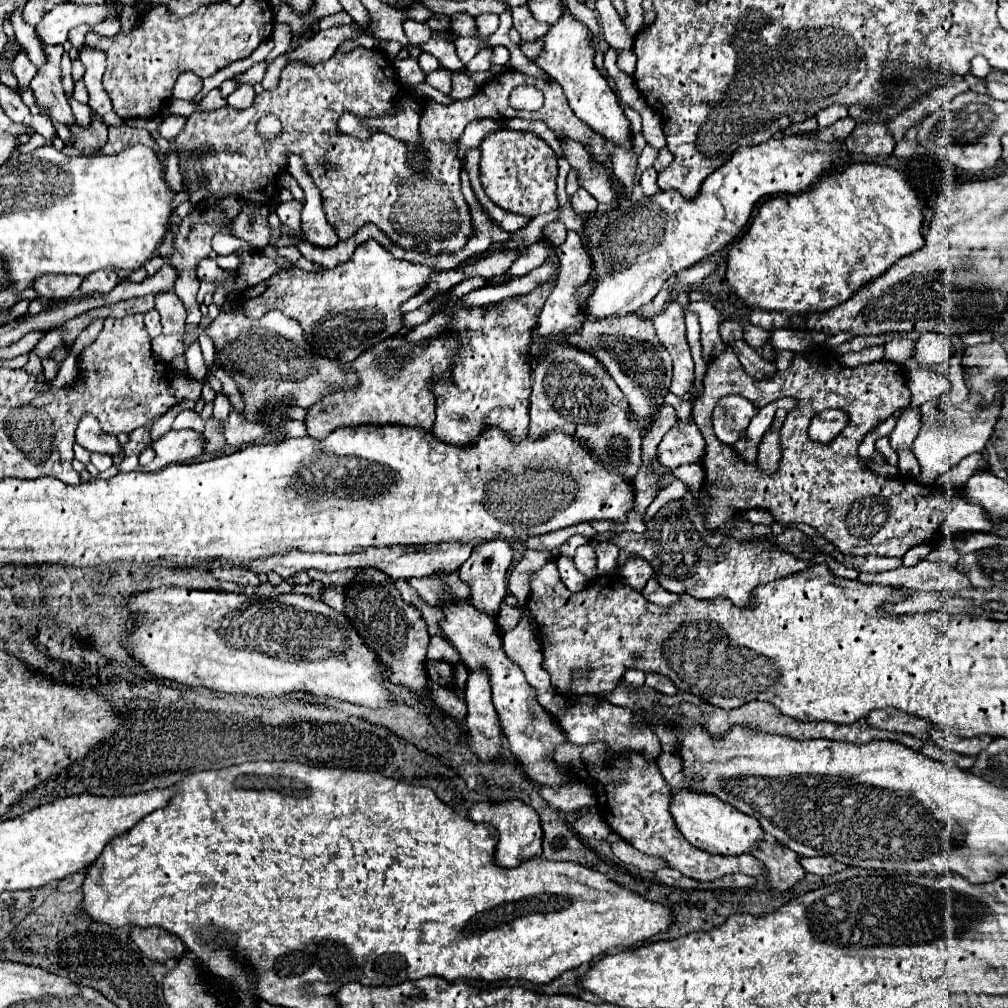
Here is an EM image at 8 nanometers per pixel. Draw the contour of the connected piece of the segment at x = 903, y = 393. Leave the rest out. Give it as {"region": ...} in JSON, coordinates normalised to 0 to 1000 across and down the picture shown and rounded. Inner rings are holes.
{"region":[[[722,340],[718,350],[708,354],[702,360],[700,372],[698,372],[698,392],[688,396],[688,420],[696,428],[700,436],[700,451],[698,451],[698,467],[700,467],[700,479],[698,487],[706,493],[706,501],[700,509],[700,521],[710,525],[716,523],[728,509],[736,509],[742,505],[760,505],[766,509],[768,517],[772,519],[802,519],[804,523],[812,525],[813,531],[823,537],[827,543],[833,545],[837,551],[873,551],[873,553],[895,553],[901,545],[915,541],[915,539],[927,539],[927,533],[931,537],[938,535],[940,529],[952,531],[952,529],[980,529],[986,523],[984,513],[978,509],[976,503],[964,499],[954,483],[915,483],[907,475],[883,475],[865,469],[861,463],[853,459],[851,441],[855,436],[869,426],[875,418],[879,418],[887,408],[901,404],[901,384],[899,384],[899,364],[885,360],[885,358],[869,358],[853,364],[835,364],[825,348],[812,346],[812,348],[798,348],[788,350],[786,360],[780,368],[772,368],[766,374],[760,376],[748,376],[744,374],[736,360],[732,358],[728,344]],[[718,392],[736,392],[748,402],[758,404],[774,394],[788,394],[792,396],[790,406],[786,406],[776,424],[774,424],[774,445],[776,455],[772,459],[772,465],[768,469],[758,469],[750,457],[742,459],[736,455],[736,451],[720,439],[714,439],[706,426],[706,408],[714,394]],[[817,406],[835,406],[841,412],[841,422],[835,426],[835,430],[825,436],[823,439],[812,439],[806,438],[802,432],[804,418],[808,412],[812,412]]]}

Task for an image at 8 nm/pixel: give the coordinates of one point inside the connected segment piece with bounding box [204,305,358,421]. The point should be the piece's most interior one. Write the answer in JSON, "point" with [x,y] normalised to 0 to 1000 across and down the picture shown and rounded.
{"point":[267,355]}

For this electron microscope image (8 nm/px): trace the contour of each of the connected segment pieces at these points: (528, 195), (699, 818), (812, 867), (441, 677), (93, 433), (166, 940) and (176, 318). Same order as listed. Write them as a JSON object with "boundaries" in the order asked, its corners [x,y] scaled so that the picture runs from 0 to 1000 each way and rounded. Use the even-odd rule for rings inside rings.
{"boundaries":[[[[494,128],[482,134],[476,142],[476,182],[482,193],[498,207],[532,215],[536,211],[552,209],[552,176],[554,176],[554,154],[548,146],[530,132]]],[[[677,783],[669,787],[669,797],[667,797],[667,809],[669,814],[675,822],[675,826],[692,842],[698,842],[706,848],[734,848],[734,846],[748,846],[758,834],[758,824],[754,822],[754,816],[740,809],[734,807],[730,801],[714,795],[712,791],[698,791],[694,787],[687,787],[683,783]]],[[[794,850],[794,858],[798,860],[800,866],[806,868],[825,868],[839,862],[837,856],[821,854],[821,850]]],[[[427,656],[425,658],[425,668],[427,674],[438,682],[446,682],[448,680],[448,660],[442,656]]],[[[77,422],[75,439],[79,439],[87,447],[97,447],[97,449],[107,449],[107,451],[121,449],[121,443],[115,438],[115,434],[105,432],[99,426],[99,422]]],[[[131,922],[129,930],[147,951],[157,955],[165,955],[167,951],[179,951],[185,945],[185,939],[179,930],[169,928],[163,922]]],[[[159,291],[155,297],[155,307],[161,313],[161,330],[183,330],[185,328],[185,305],[175,291]]]]}

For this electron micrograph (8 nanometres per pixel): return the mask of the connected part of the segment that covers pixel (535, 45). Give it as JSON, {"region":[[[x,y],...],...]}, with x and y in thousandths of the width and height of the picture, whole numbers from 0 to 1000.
{"region":[[[530,39],[530,41],[524,41],[524,43],[516,43],[516,49],[518,49],[518,53],[526,59],[526,61],[530,61],[530,57],[532,57],[532,53],[536,53],[536,47],[540,47],[540,43],[538,43],[540,39]]]}

